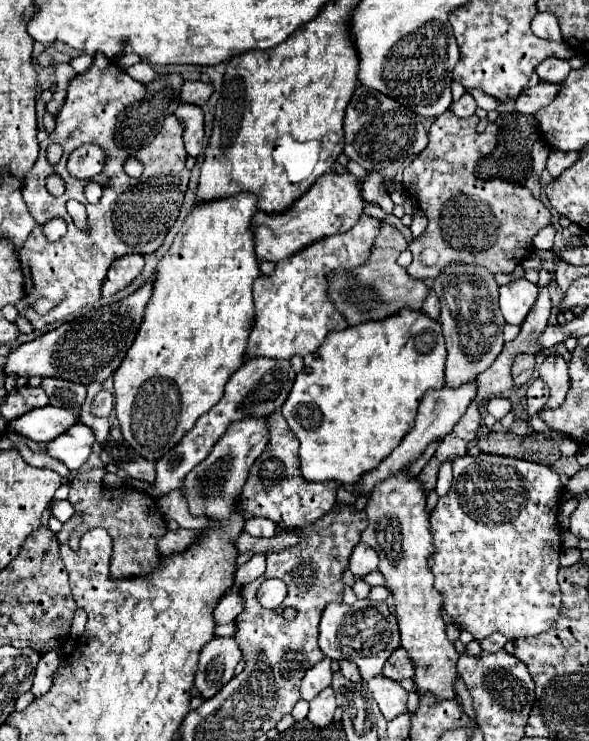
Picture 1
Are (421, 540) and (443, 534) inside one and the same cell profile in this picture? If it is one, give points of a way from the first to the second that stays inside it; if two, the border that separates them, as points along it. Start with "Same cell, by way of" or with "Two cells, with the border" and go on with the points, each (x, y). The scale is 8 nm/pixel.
Two cells, with the border (430, 515), (433, 553), (429, 558), (429, 566), (434, 574), (434, 587), (437, 588), (442, 596), (443, 607)

